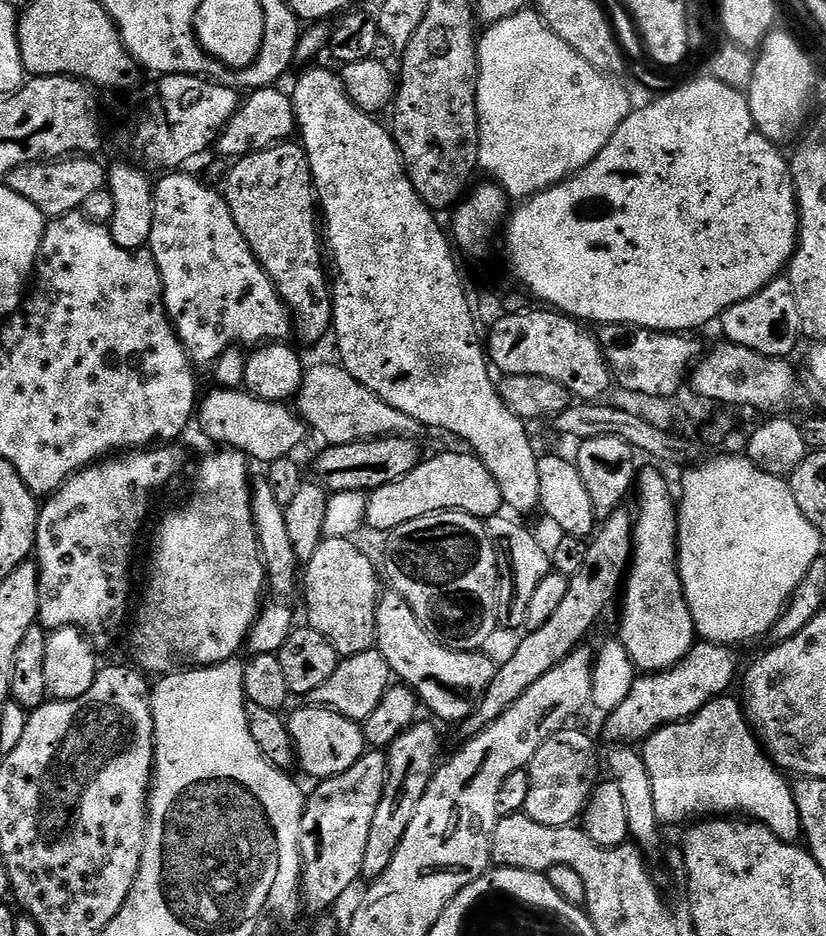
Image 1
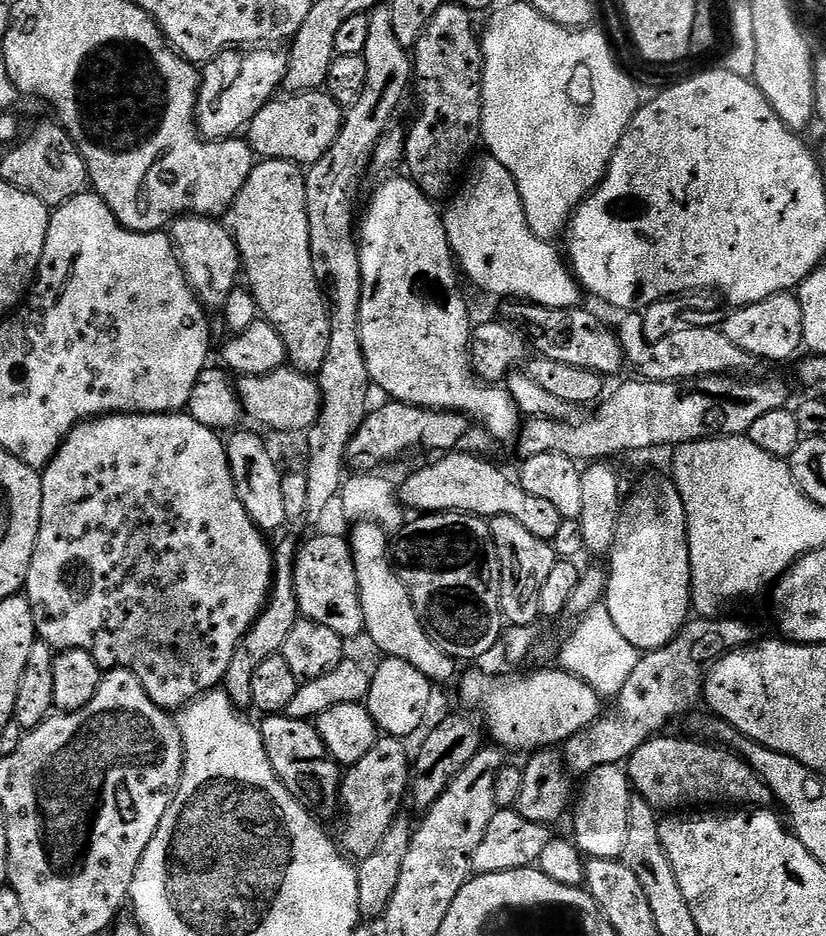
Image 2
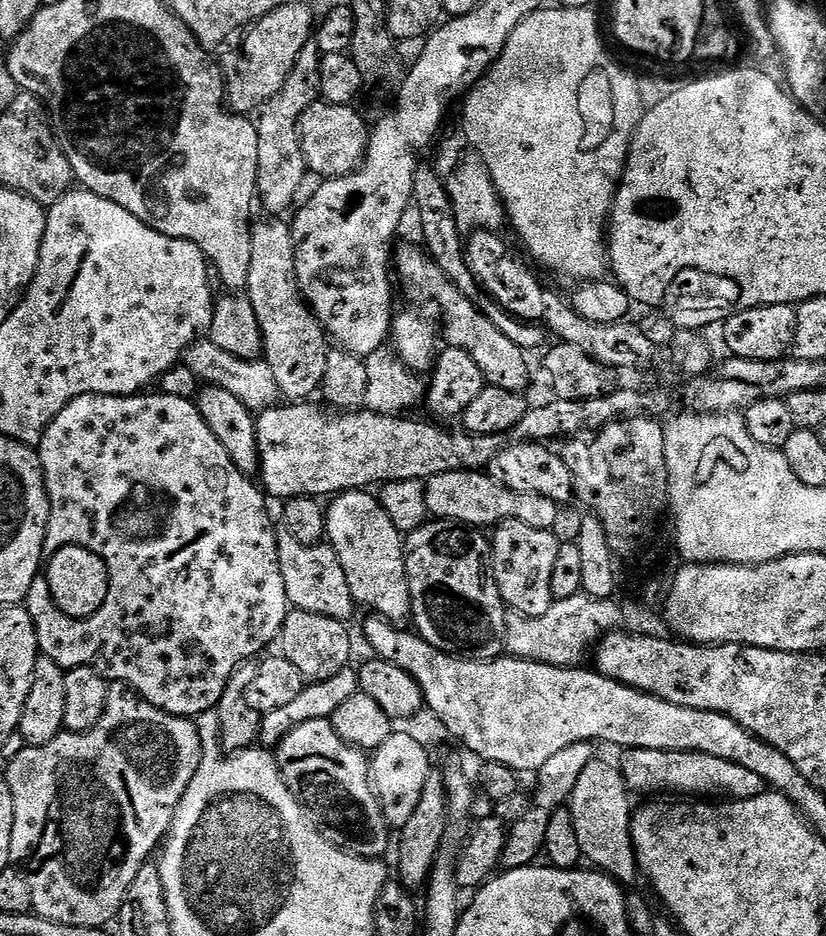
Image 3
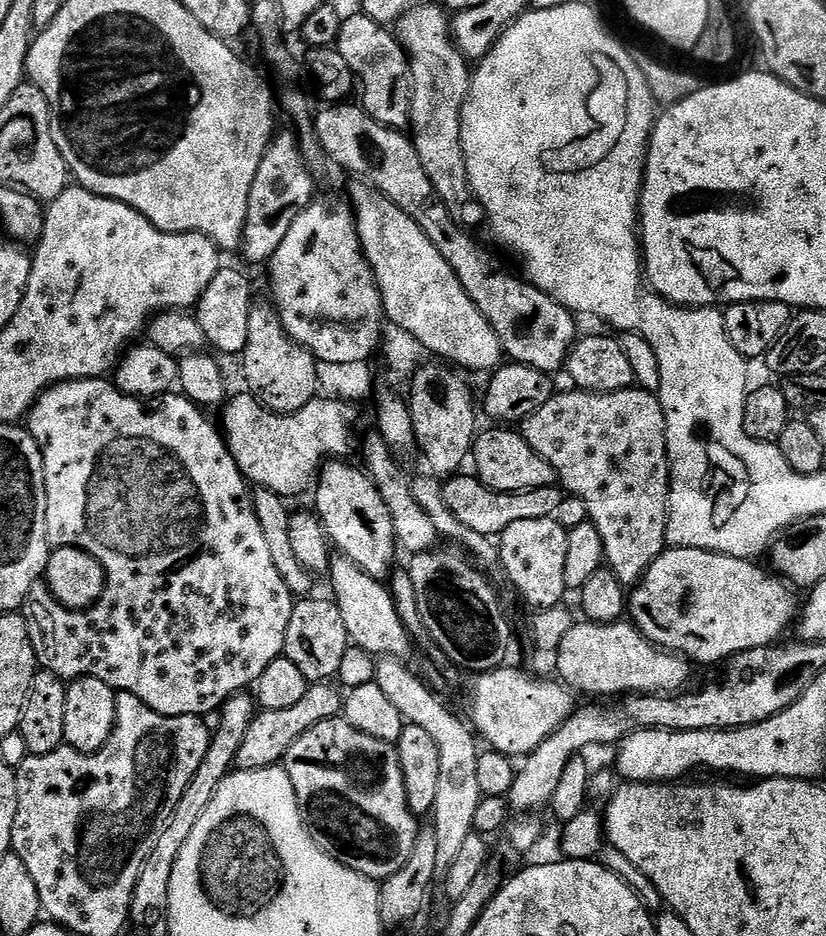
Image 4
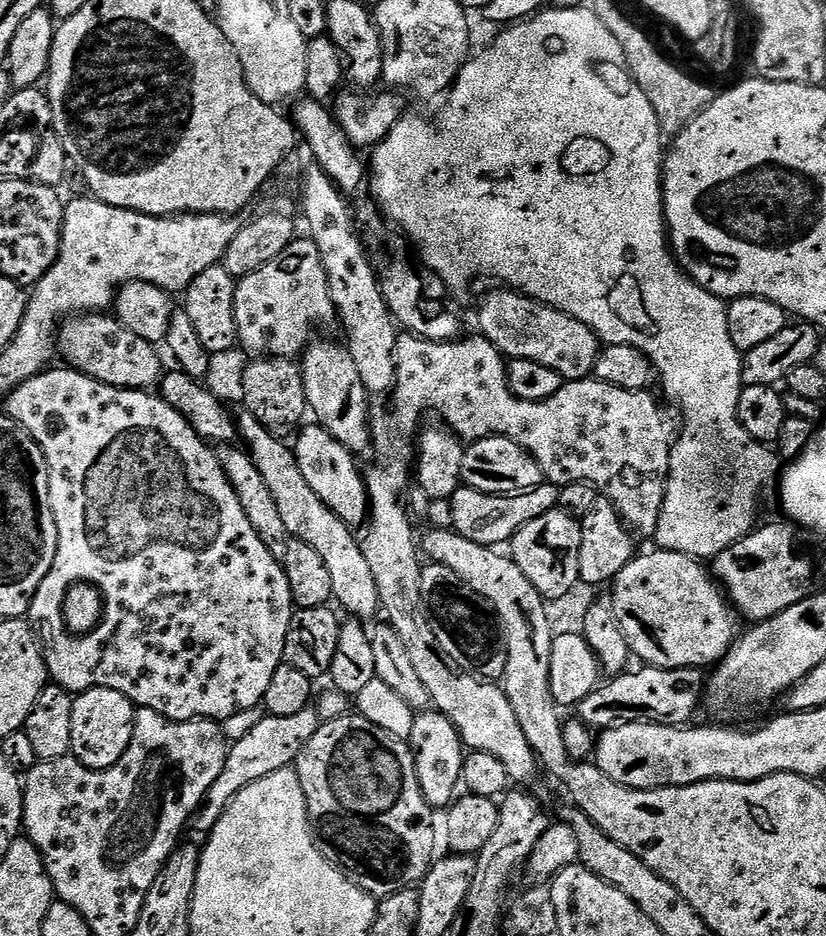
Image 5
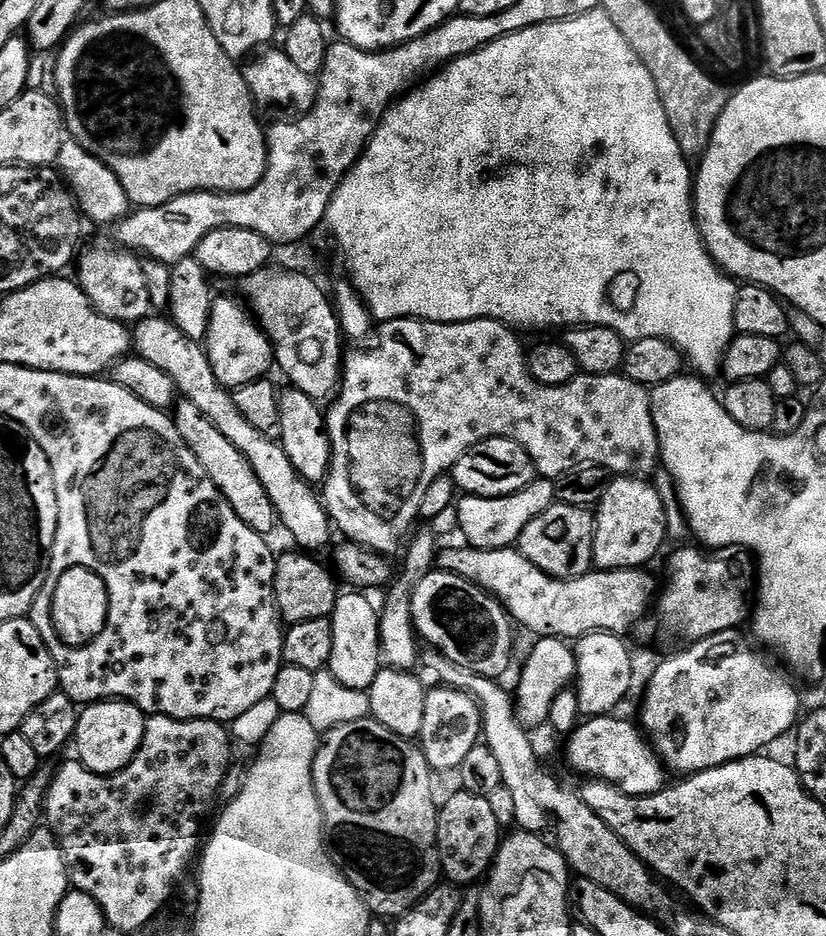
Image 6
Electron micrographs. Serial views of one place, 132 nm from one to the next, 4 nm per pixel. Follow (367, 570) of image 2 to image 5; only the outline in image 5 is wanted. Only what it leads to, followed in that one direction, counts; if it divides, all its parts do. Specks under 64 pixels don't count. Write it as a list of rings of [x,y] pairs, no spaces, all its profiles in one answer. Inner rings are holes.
[[[319,423],[310,424],[299,429],[295,437],[296,444],[294,443],[296,461],[302,470],[302,478],[306,478],[310,490],[314,490],[314,494],[318,494],[318,498],[322,498],[325,506],[338,518],[342,518],[342,522],[349,526],[363,525],[369,515],[370,505],[362,468],[360,472],[359,466],[356,465],[357,457],[349,448],[342,446],[342,442],[338,442],[327,430],[321,428]]]

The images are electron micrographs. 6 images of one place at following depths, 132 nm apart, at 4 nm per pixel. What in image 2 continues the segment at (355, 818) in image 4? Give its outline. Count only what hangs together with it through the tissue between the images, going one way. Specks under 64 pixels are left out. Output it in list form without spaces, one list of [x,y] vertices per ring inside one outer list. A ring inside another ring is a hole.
[[[268,714],[259,721],[262,742],[266,746],[266,754],[270,758],[270,766],[274,766],[274,774],[294,794],[294,798],[307,808],[313,816],[325,818],[332,816],[341,807],[340,785],[342,783],[342,766],[326,750],[326,742],[322,742],[320,731],[311,720],[290,718],[286,714]]]

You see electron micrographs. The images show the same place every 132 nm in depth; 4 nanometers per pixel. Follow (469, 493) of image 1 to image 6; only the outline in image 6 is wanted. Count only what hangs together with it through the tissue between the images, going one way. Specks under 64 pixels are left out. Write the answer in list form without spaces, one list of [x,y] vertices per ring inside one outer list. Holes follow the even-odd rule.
[[[537,478],[509,496],[486,498],[485,496],[470,496],[467,494],[459,497],[455,505],[459,535],[464,535],[469,545],[473,548],[510,548],[519,541],[522,530],[538,518],[538,514],[546,514],[552,505],[557,503],[556,486],[547,478]]]

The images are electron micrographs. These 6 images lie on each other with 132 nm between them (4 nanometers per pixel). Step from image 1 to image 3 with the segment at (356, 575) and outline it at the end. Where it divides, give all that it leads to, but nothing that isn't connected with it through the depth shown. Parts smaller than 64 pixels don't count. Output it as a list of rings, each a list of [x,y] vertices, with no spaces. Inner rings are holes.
[[[277,531],[278,566],[282,570],[282,582],[286,582],[286,598],[295,611],[322,614],[345,622],[351,621],[352,611],[358,605],[352,596],[350,582],[346,582],[346,570],[338,562],[338,554],[331,546],[309,546],[298,542],[294,534]]]

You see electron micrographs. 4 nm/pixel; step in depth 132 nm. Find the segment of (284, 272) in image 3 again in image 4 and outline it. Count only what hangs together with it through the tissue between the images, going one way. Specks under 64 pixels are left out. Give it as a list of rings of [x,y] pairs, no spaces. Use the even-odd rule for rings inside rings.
[[[256,302],[252,305],[250,310],[250,334],[246,338],[246,346],[242,353],[243,360],[244,380],[248,383],[247,391],[255,396],[264,407],[269,408],[271,412],[289,416],[298,410],[302,410],[302,406],[306,406],[312,400],[317,399],[318,370],[316,365],[318,361],[301,344],[294,343],[288,337],[280,321],[280,315],[277,314],[271,303],[260,304],[260,302]]]

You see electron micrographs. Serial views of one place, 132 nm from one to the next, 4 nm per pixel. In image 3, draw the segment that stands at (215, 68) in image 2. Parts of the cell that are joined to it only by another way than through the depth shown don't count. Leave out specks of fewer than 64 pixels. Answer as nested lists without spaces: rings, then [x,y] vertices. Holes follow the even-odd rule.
[[[286,2],[282,7],[275,8],[273,12],[257,20],[243,36],[240,49],[222,60],[224,95],[231,111],[237,114],[252,114],[260,105],[274,98],[278,90],[282,90],[282,82],[286,82],[290,70],[294,70],[300,57],[305,55],[307,48],[304,47],[310,44],[314,36],[312,12],[304,4]]]

